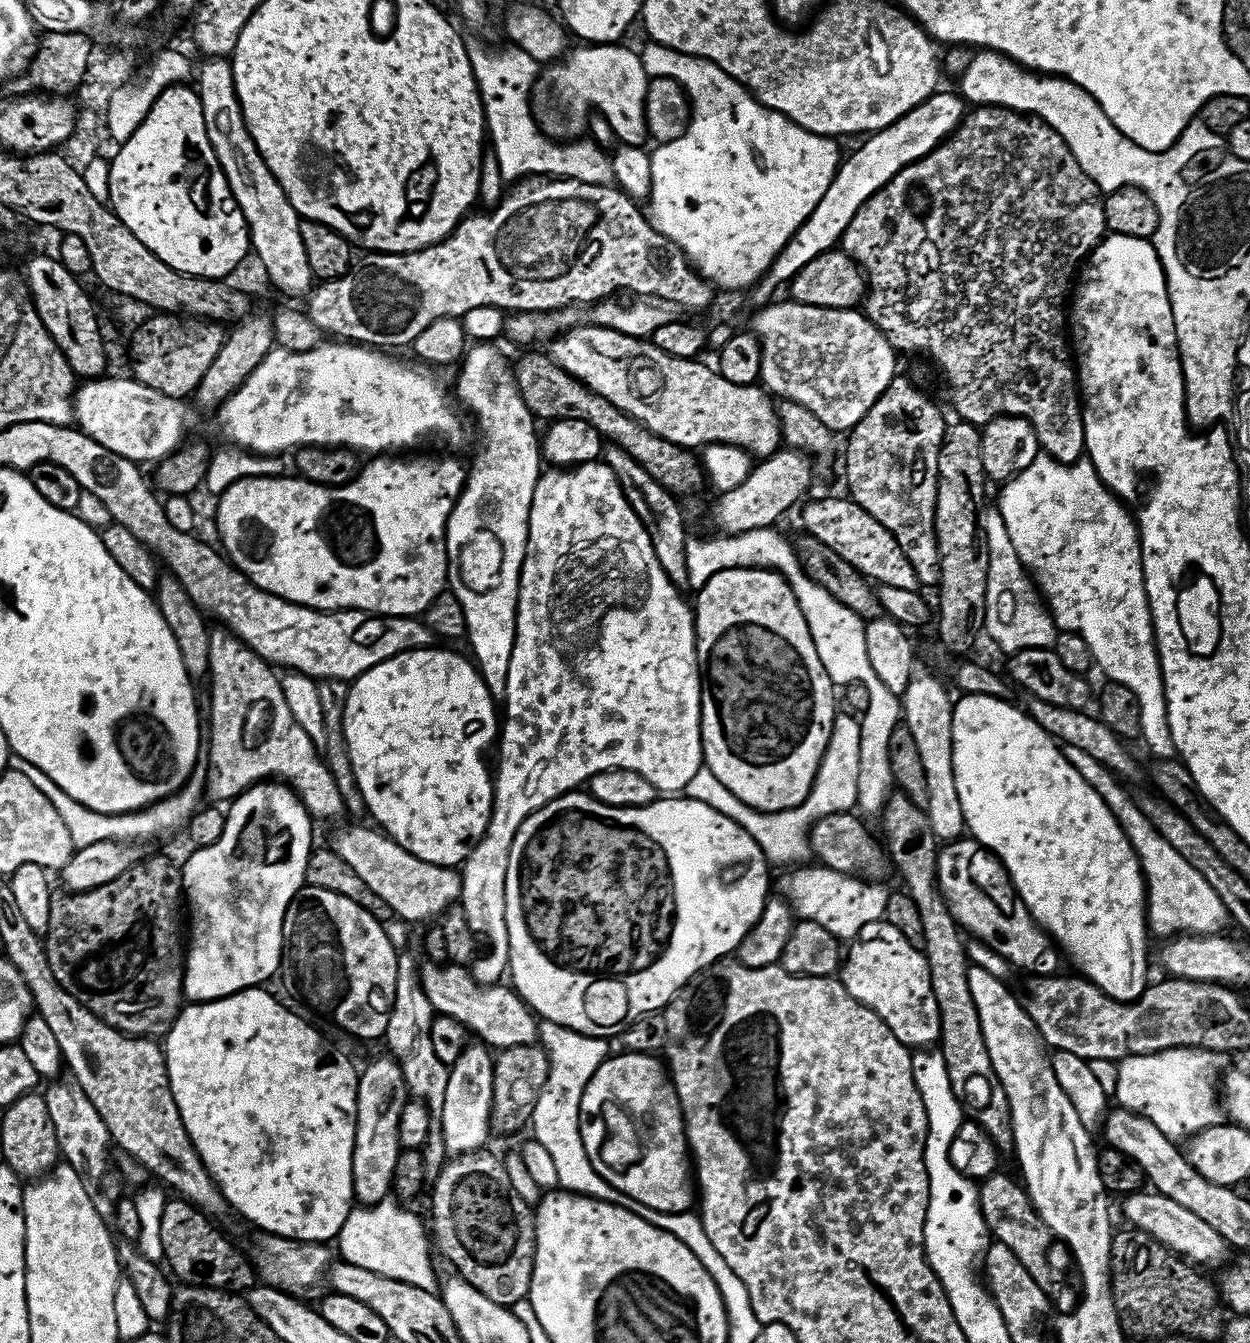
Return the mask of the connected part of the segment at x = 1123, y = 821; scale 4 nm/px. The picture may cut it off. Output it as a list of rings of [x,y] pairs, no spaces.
[[[1066,744],[1062,751],[1074,770],[1078,770],[1078,774],[1082,774],[1082,778],[1094,786],[1132,844],[1146,881],[1146,919],[1149,925],[1153,929],[1161,928],[1167,934],[1176,934],[1181,930],[1188,934],[1208,934],[1219,929],[1216,927],[1226,920],[1226,913],[1218,894],[1214,894],[1210,882],[1206,882],[1202,874],[1198,874],[1198,870],[1194,870],[1194,866],[1190,866],[1186,858],[1182,858],[1182,854],[1178,854],[1178,850],[1174,850],[1174,846],[1170,846],[1170,842],[1158,834],[1158,830],[1154,830],[1130,792],[1128,796],[1127,790],[1123,788],[1125,785],[1103,764],[1090,758],[1086,750],[1078,750],[1078,746]]]

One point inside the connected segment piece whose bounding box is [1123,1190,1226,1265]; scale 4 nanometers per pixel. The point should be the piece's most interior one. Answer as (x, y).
(1181, 1230)

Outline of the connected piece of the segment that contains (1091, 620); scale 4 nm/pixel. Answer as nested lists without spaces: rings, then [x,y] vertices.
[[[1041,454],[1026,466],[1017,476],[1012,476],[1009,480],[1003,481],[1000,492],[998,507],[1002,514],[1002,522],[1006,522],[1006,534],[1010,534],[1010,542],[1014,542],[1014,550],[1018,550],[1018,558],[1028,569],[1033,581],[1038,585],[1046,607],[1052,613],[1052,618],[1056,622],[1057,629],[1065,632],[1074,632],[1080,636],[1086,646],[1092,652],[1093,661],[1102,671],[1108,675],[1109,681],[1125,684],[1134,694],[1140,703],[1140,731],[1139,735],[1144,736],[1144,744],[1153,753],[1153,757],[1162,760],[1171,760],[1176,756],[1176,747],[1170,734],[1168,725],[1168,707],[1164,701],[1164,677],[1160,675],[1160,657],[1156,654],[1156,642],[1154,639],[1154,629],[1152,626],[1152,609],[1148,607],[1148,595],[1144,585],[1144,571],[1142,570],[1142,558],[1140,557],[1140,534],[1136,527],[1133,513],[1117,497],[1113,496],[1112,491],[1101,482],[1097,476],[1091,460],[1081,458],[1075,464],[1063,464],[1052,456]]]

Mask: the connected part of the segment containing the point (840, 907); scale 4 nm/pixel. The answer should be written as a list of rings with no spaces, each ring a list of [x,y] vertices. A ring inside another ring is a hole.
[[[817,866],[799,876],[796,872],[788,872],[780,880],[779,895],[791,902],[793,913],[801,920],[818,922],[830,934],[834,934],[841,942],[851,942],[856,935],[870,922],[881,919],[886,910],[889,889],[880,884],[867,884],[859,880],[859,875],[836,872],[832,868]]]

